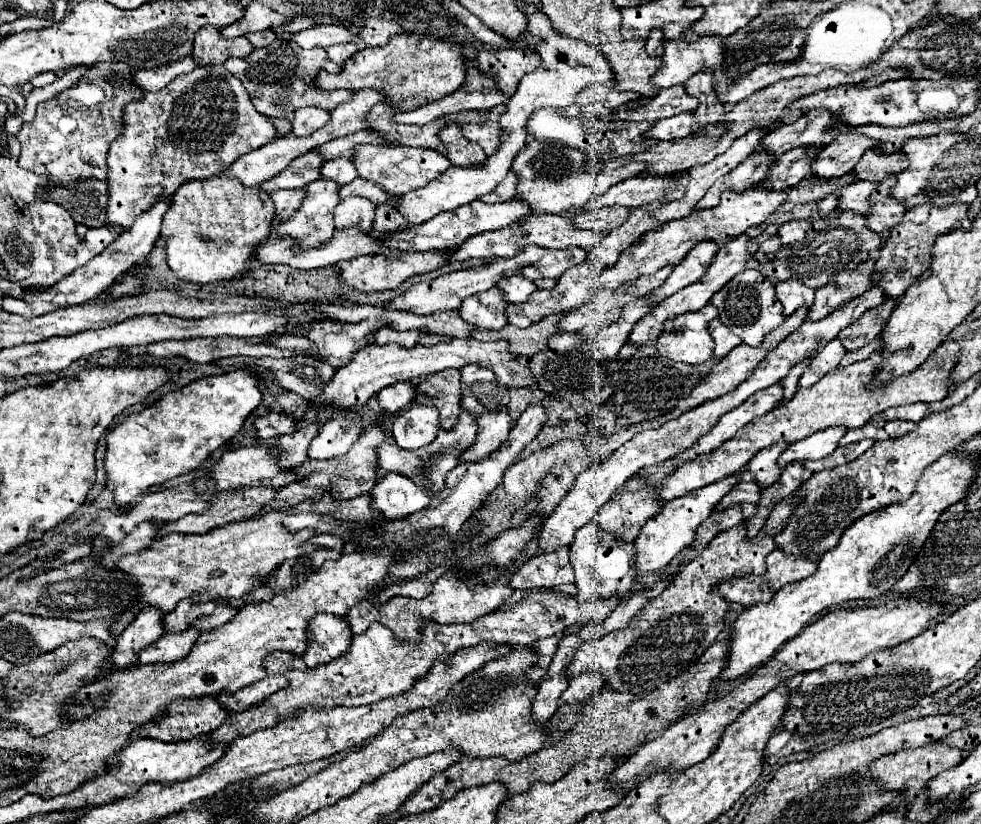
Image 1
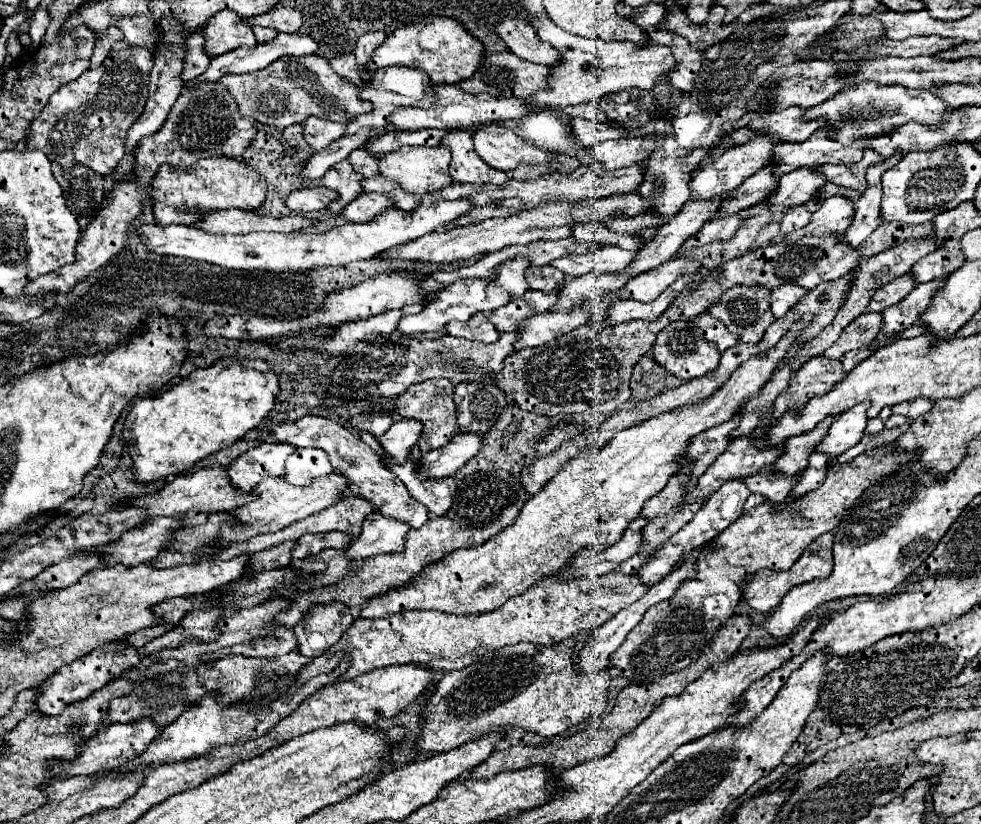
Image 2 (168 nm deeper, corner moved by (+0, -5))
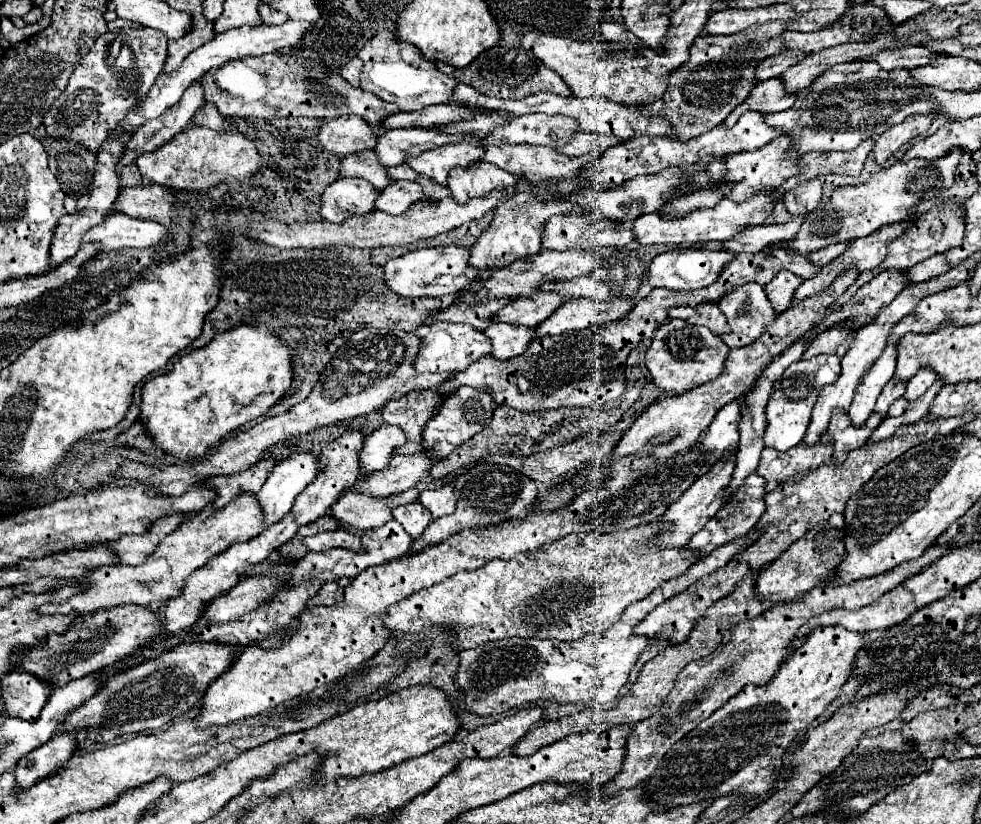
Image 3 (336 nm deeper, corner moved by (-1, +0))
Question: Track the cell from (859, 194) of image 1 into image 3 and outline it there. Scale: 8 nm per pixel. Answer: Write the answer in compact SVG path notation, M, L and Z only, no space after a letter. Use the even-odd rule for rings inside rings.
M803 216L793 218L787 224L759 224L751 226L751 230L743 230L743 252L761 252L763 248L775 242L789 242L795 238L799 226L803 224Z

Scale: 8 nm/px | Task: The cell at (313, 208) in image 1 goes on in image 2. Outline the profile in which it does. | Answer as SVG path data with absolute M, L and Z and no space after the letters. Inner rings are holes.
M342 159L342 163L336 163L334 167L330 167L330 171L320 179L322 185L334 189L340 193L340 199L330 203L330 207L324 211L326 217L332 217L332 215L340 215L342 209L354 201L362 191L362 177L358 173L354 173L354 167L350 167L348 159Z

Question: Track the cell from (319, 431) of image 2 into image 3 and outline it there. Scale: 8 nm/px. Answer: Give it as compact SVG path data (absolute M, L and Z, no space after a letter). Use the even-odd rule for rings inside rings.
M413 502L413 504L407 504L407 506L395 508L393 518L405 528L405 532L411 538L417 538L419 534L423 534L427 524L433 520L431 512L421 502Z

